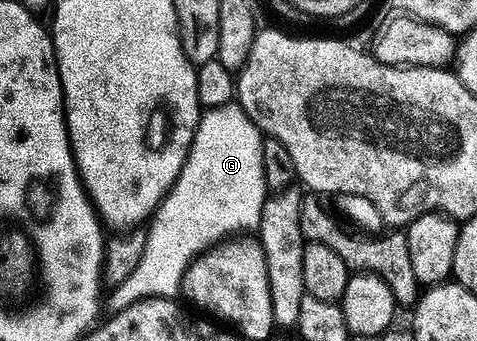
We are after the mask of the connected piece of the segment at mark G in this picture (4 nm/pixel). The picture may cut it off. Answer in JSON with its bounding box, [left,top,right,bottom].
[108,107,268,310]

